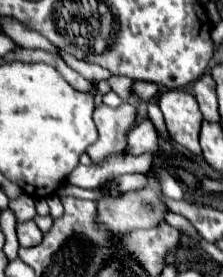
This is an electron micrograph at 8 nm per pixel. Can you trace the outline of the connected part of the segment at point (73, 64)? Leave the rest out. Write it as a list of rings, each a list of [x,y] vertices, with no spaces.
[[[60,52],[60,56],[64,58],[64,62],[66,62],[70,68],[74,68],[76,72],[80,72],[80,74],[82,74],[86,80],[90,80],[92,84],[98,84],[100,80],[108,80],[108,78],[112,76],[110,70],[106,70],[106,68],[102,68],[102,66],[98,66],[98,64],[90,64],[90,62],[84,62],[84,60],[76,60],[74,56],[62,54],[62,52]]]

